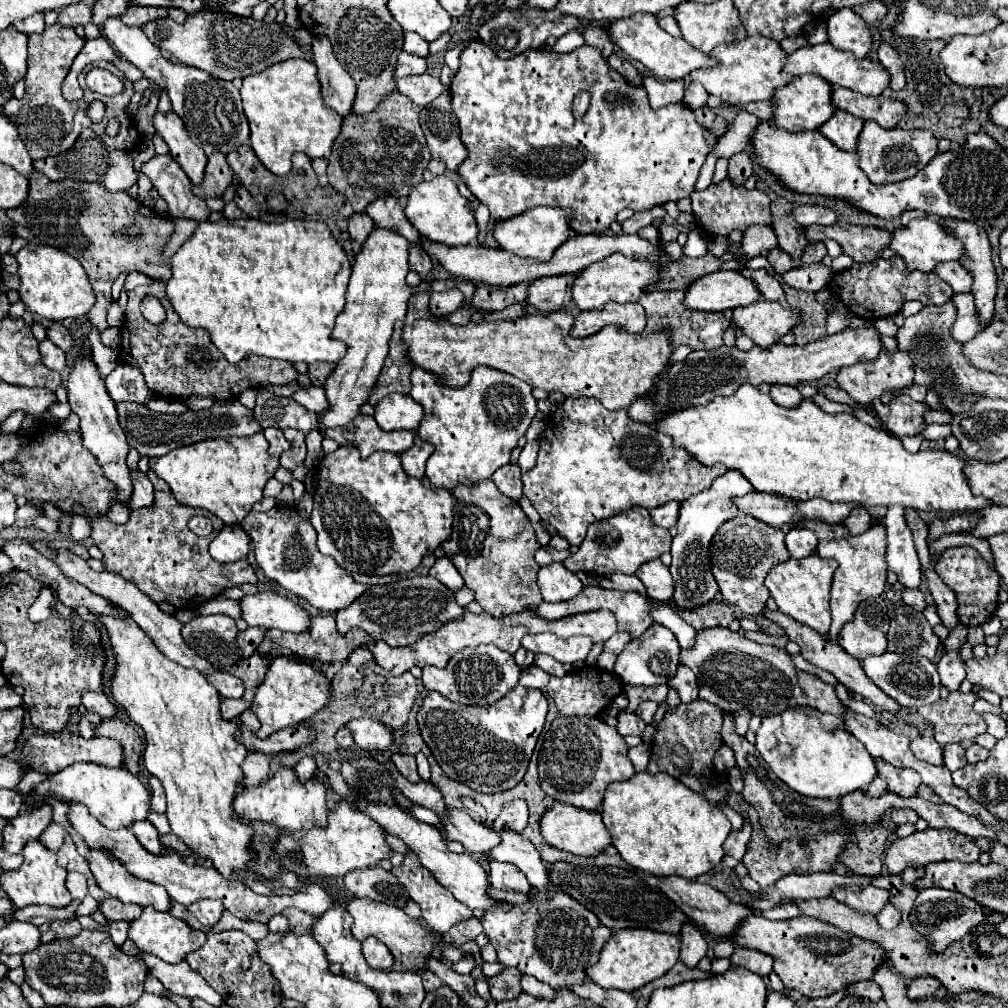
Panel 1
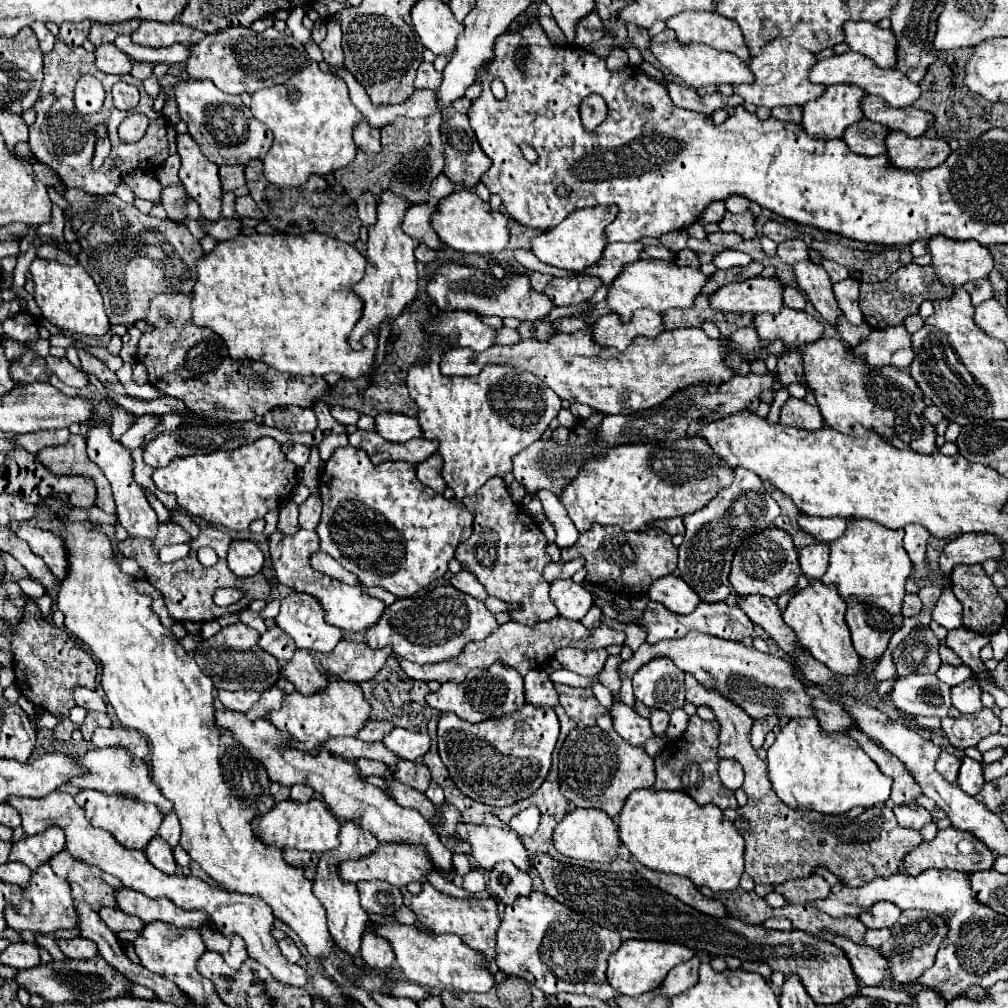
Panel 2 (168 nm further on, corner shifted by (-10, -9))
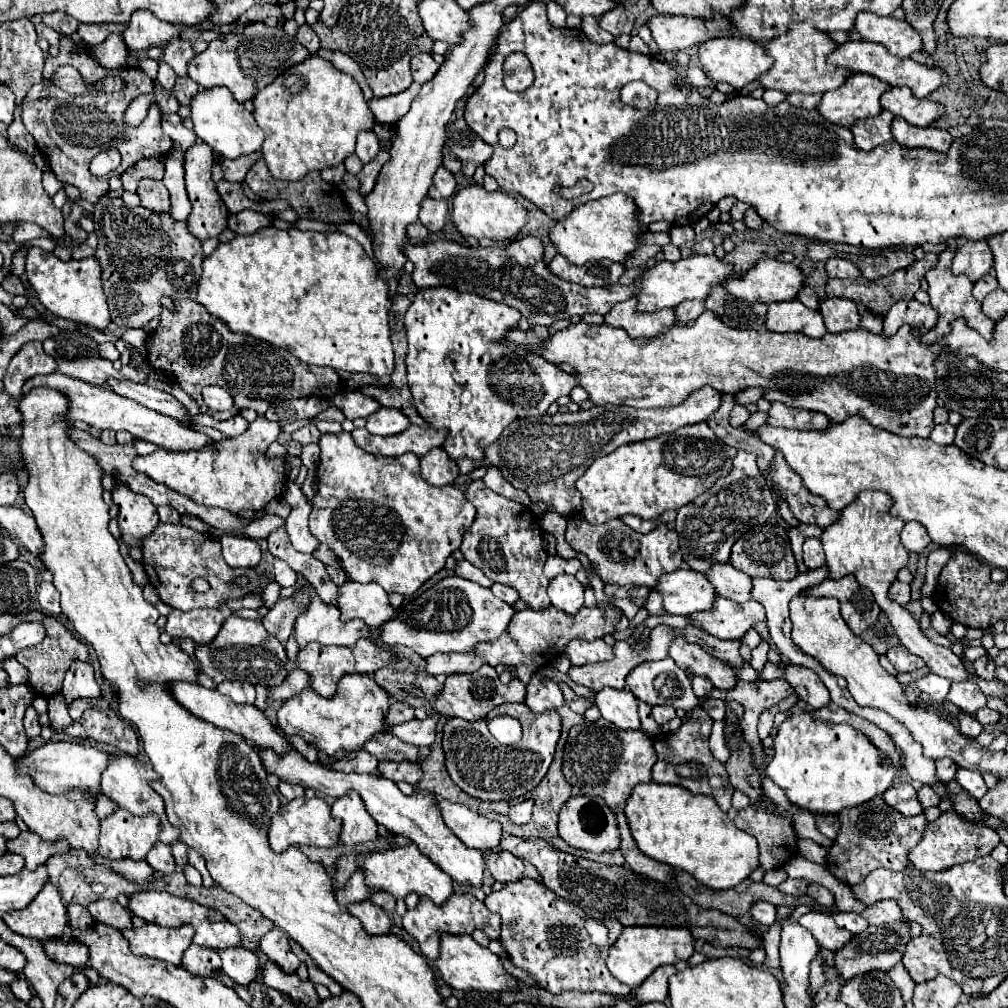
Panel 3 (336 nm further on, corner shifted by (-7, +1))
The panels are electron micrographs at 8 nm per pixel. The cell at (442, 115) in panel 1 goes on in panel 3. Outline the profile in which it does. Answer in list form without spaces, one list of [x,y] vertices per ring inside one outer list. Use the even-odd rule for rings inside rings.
[[[463,117],[451,123],[447,133],[447,143],[449,149],[461,159],[463,163],[461,171],[465,177],[473,177],[475,169],[493,155],[491,145],[487,145],[475,131],[471,131]]]

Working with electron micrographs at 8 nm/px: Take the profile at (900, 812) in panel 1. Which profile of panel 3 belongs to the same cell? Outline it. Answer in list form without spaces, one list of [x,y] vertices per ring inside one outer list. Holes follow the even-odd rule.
[[[895,783],[891,789],[887,789],[887,805],[907,817],[923,813],[923,807],[917,801],[917,791],[909,783]]]

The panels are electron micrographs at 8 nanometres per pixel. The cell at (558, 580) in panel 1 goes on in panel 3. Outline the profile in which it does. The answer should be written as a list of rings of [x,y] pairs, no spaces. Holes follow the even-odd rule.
[[[559,575],[551,579],[547,595],[553,607],[569,615],[575,615],[583,607],[583,585],[573,575]]]

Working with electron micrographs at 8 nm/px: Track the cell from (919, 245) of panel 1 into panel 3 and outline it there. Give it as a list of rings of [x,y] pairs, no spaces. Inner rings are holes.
[[[955,239],[957,243],[957,255],[953,259],[951,271],[955,275],[963,273],[973,283],[979,281],[985,273],[993,267],[993,253],[985,239],[981,241],[969,241],[969,239]]]

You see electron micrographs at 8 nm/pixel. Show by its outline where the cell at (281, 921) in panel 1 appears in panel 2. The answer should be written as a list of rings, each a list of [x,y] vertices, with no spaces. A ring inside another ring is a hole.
[[[284,937],[282,941],[278,941],[278,947],[280,947],[280,951],[282,951],[282,955],[288,959],[288,961],[292,961],[292,963],[296,963],[296,961],[300,961],[300,957],[302,957],[302,953],[300,953],[300,949],[296,947],[296,943],[290,939],[290,937]]]

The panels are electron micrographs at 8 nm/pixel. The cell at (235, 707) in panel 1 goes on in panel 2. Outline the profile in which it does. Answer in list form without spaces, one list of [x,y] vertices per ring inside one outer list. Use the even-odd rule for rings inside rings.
[[[276,687],[265,690],[261,693],[257,704],[246,713],[246,717],[252,721],[257,718],[266,718],[266,715],[271,711],[278,710],[281,707],[282,697],[284,697],[284,693]]]

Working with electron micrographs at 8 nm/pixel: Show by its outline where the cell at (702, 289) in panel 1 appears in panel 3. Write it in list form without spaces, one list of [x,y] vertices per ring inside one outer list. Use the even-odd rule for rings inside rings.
[[[763,259],[743,277],[725,283],[733,297],[749,303],[777,303],[791,301],[805,287],[803,271],[793,263]]]

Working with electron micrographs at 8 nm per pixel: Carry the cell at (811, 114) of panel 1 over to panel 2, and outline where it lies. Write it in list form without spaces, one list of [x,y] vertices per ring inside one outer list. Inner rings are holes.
[[[830,85],[824,95],[806,103],[802,127],[814,139],[842,137],[846,127],[862,119],[860,101],[864,91],[854,85]]]

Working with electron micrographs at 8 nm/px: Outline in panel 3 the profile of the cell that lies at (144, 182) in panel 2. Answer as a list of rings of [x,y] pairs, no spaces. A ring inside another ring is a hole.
[[[141,179],[137,187],[137,195],[141,199],[141,207],[155,211],[155,213],[167,213],[171,209],[169,191],[161,181],[155,179]]]

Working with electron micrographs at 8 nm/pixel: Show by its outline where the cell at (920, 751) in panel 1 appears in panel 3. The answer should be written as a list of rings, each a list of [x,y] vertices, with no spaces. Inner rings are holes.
[[[935,761],[935,767],[937,767],[937,779],[941,783],[951,783],[955,779],[955,773],[957,773],[955,763],[951,763],[951,761]]]

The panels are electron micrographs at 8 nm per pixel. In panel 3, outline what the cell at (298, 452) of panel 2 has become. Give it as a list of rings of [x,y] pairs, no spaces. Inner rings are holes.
[[[309,423],[309,425],[301,427],[301,429],[297,429],[291,437],[293,437],[293,441],[297,441],[301,445],[307,445],[307,443],[317,443],[321,439],[321,433],[313,423]]]

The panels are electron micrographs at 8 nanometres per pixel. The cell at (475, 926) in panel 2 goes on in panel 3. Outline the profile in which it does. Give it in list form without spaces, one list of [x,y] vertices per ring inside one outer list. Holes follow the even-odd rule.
[[[453,893],[443,905],[435,905],[429,901],[429,897],[421,897],[417,907],[413,911],[407,911],[403,915],[403,927],[409,935],[413,935],[421,947],[421,953],[437,961],[439,959],[439,939],[443,933],[447,935],[465,935],[473,933],[475,929],[481,929],[489,935],[489,939],[499,939],[501,933],[501,917],[497,913],[491,913],[483,901],[477,901],[469,893]]]

